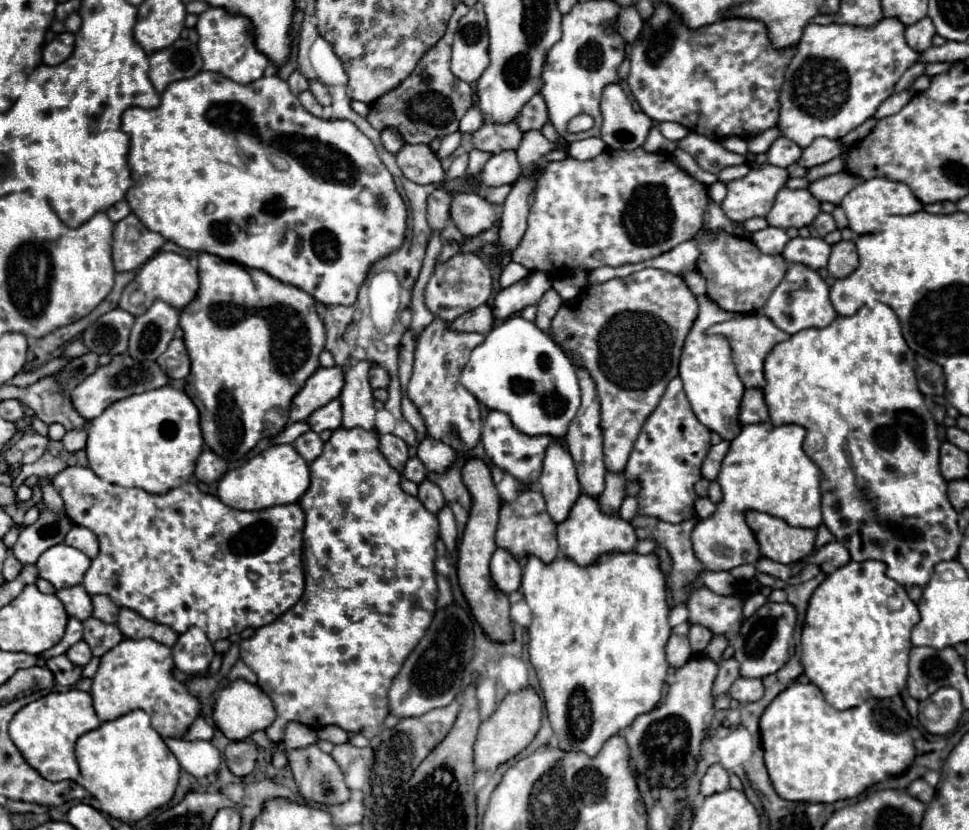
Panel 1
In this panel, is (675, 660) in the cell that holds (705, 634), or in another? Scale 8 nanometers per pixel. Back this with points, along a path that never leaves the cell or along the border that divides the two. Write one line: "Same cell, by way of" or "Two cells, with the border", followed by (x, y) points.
Two cells, with the border (689, 623), (688, 640), (693, 655)

